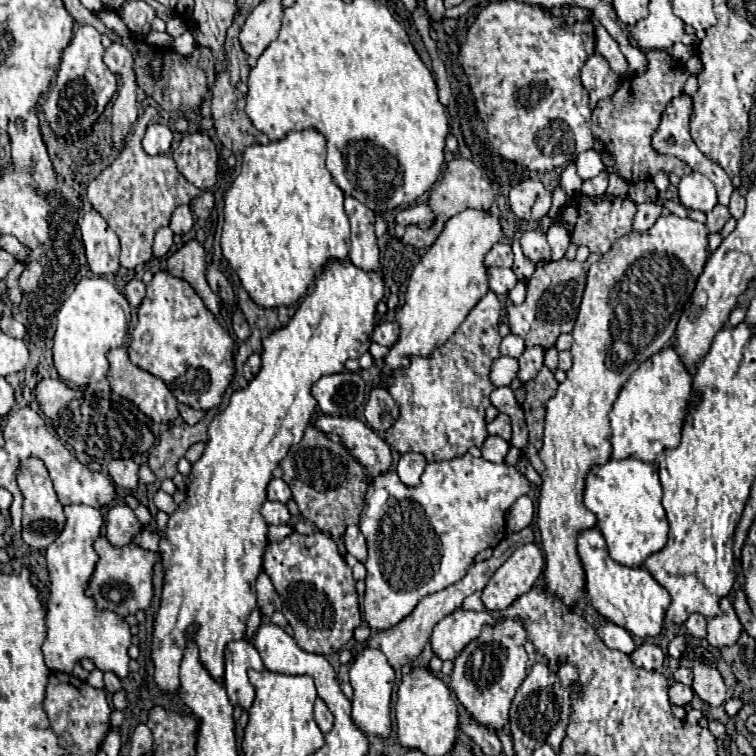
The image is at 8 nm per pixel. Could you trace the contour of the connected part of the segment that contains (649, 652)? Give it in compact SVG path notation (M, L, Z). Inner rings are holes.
M644 642L640 644L632 654L630 660L636 668L644 668L644 670L660 670L664 666L664 652L652 644L652 642Z

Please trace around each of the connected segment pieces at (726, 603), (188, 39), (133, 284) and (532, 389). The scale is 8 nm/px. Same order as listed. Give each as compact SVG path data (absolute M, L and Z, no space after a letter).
M724 596L720 600L720 616L714 616L708 620L708 642L714 648L724 648L724 646L732 646L740 632L742 632L742 624L736 616L736 610L732 606L732 600L728 596Z
M184 32L182 36L178 36L172 42L172 50L178 52L182 58L190 58L192 52L194 52L194 48L196 48L196 42L194 42L194 38L192 38L190 32Z
M130 280L130 282L124 286L122 294L126 296L126 300L128 300L130 306L138 308L140 302L142 302L142 298L144 298L144 294L146 294L146 284L144 284L142 280Z
M542 368L534 380L524 384L526 400L524 400L522 408L524 408L526 424L528 424L528 432L530 432L530 442L528 442L526 452L530 454L530 462L538 474L544 472L544 464L542 464L538 452L542 448L546 402L554 396L556 388L558 388L558 382L554 380L554 374L548 368Z

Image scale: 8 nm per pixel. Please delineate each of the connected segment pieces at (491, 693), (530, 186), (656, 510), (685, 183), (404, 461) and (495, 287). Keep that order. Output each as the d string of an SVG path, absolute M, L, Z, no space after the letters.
M500 618L496 628L486 626L480 638L470 642L454 660L450 688L454 690L458 702L466 708L468 716L490 732L500 730L508 722L510 702L526 678L528 654L524 650L524 640L526 630L518 620Z
M524 180L518 186L514 186L510 190L510 208L518 218L530 218L532 206L538 200L538 196L542 196L546 192L544 184L540 180Z
M626 458L594 466L586 478L584 504L596 514L596 528L602 532L614 562L628 568L640 568L650 554L666 546L668 520L662 508L662 486L658 470L650 462Z
M690 172L682 176L678 184L678 196L688 210L710 212L716 206L716 188L700 172Z
M408 452L400 458L398 466L396 466L396 472L402 480L402 484L406 486L418 486L420 484L420 476L424 472L424 466L426 466L426 460L422 454L416 454L416 452Z
M488 268L488 276L490 276L490 290L498 296L508 294L518 282L516 274L510 268Z

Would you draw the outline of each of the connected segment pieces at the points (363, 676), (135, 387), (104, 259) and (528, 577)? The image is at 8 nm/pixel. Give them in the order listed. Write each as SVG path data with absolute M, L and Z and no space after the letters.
M364 646L352 666L350 666L350 684L354 688L354 700L352 700L352 718L370 736L382 736L386 738L390 732L390 700L394 690L394 668L388 664L386 656L378 648Z
M114 348L106 354L109 362L108 382L112 386L112 392L124 396L126 400L134 402L153 423L170 423L179 416L178 402L174 398L173 394L166 388L166 384L152 376L150 372L144 372L142 368L134 366L130 360L128 360L128 352L126 348Z
M90 212L80 222L86 260L96 276L114 276L120 268L120 240L98 212Z
M536 544L520 546L488 580L482 590L486 610L500 612L518 596L534 588L544 570L544 558Z

